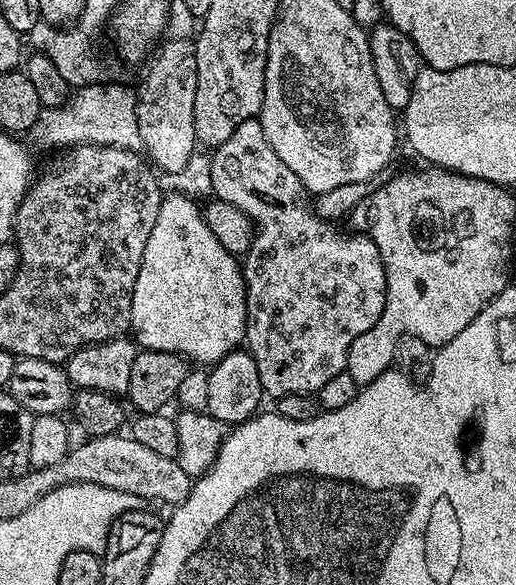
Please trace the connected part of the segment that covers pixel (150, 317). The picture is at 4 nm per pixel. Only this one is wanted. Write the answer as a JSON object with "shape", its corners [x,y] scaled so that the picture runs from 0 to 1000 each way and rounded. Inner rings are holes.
{"shape":[[[337,325],[326,326],[316,337],[312,352],[304,359],[304,379],[297,379],[297,393],[289,393],[289,410],[281,414],[281,431],[273,441],[273,458],[266,462],[266,479],[258,489],[254,504],[254,550],[252,566],[266,583],[271,597],[287,602],[333,602],[345,609],[360,612],[386,626],[407,626],[436,612],[436,605],[457,600],[473,586],[479,571],[479,491],[471,482],[471,462],[457,432],[436,427],[432,421],[411,403],[395,379],[388,350],[378,350],[380,344],[372,337],[355,333],[353,328]]]}

